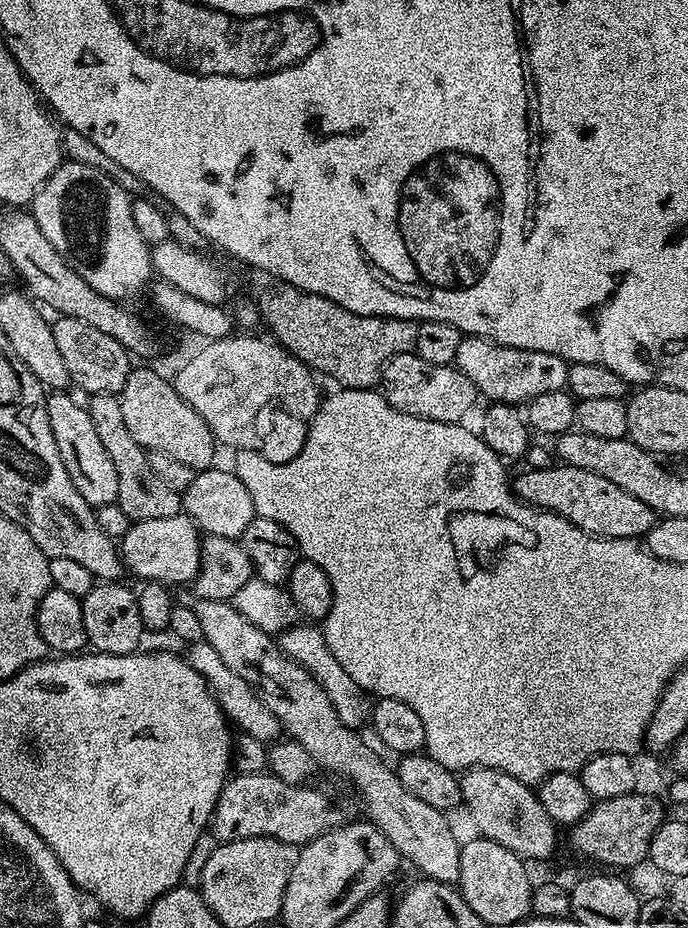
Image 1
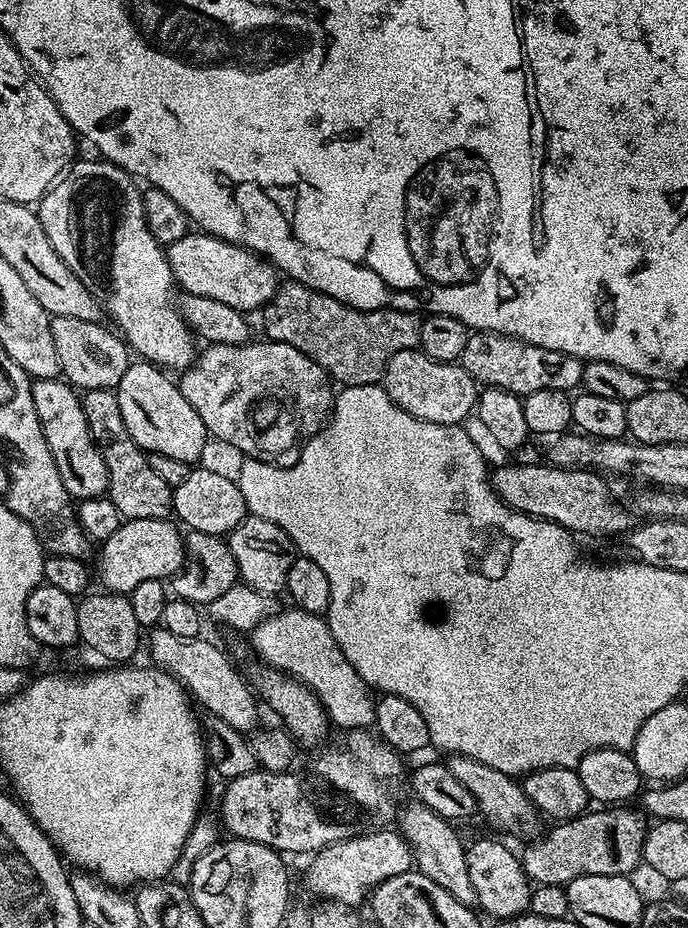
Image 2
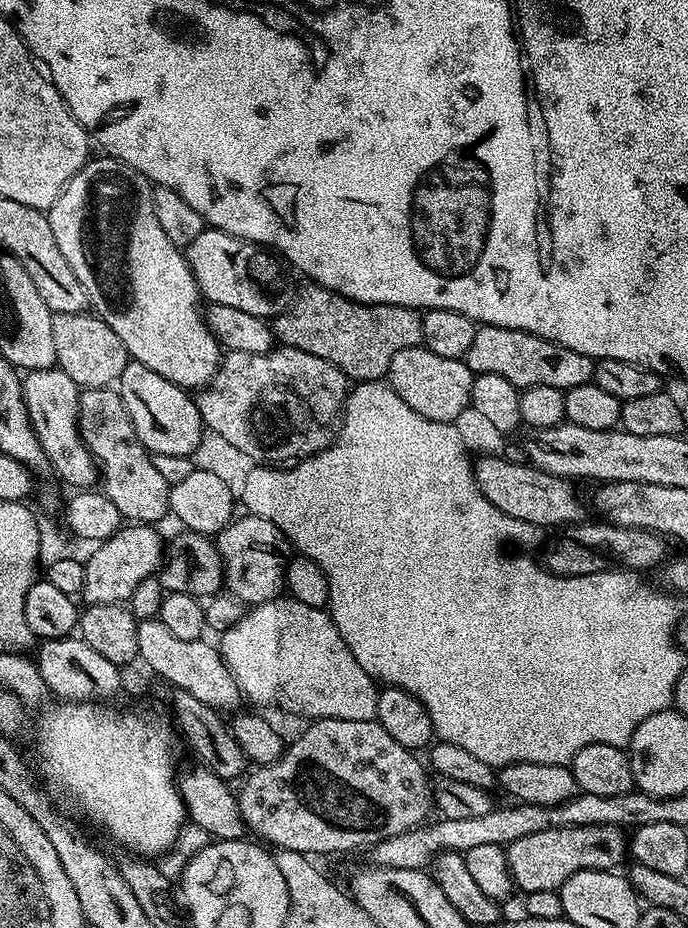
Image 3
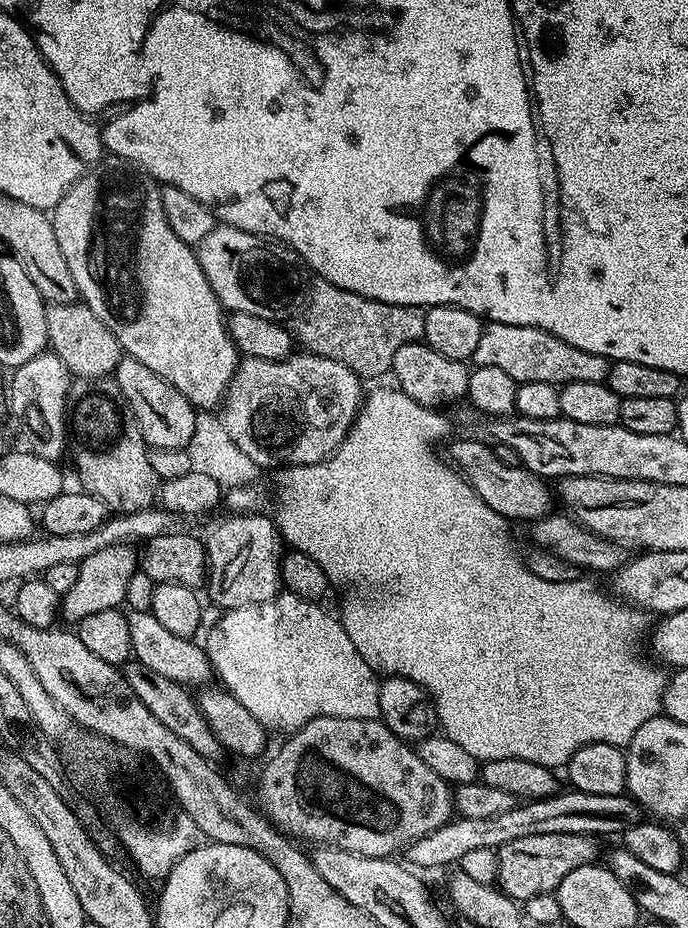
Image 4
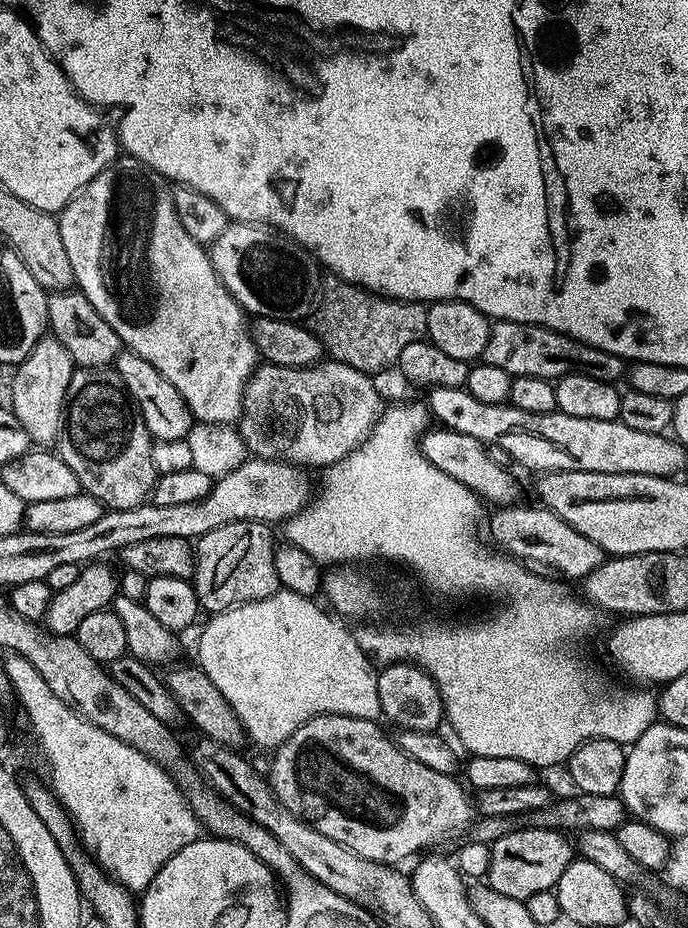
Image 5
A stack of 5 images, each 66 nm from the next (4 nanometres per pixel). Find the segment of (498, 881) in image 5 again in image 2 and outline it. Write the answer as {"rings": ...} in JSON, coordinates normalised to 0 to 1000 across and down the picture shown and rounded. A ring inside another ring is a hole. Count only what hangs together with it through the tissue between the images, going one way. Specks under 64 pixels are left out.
{"rings":[[[872,869],[833,884],[813,885],[759,918],[762,940],[775,954],[824,955],[834,946],[858,942],[917,945],[936,925],[936,904],[945,888],[935,874],[919,869]]]}

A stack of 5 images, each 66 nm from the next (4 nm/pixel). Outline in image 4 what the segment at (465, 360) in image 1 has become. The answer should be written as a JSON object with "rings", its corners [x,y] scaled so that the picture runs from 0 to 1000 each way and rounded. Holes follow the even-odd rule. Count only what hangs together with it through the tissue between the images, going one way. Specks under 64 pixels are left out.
{"rings":[[[714,347],[703,350],[701,365],[695,369],[695,377],[689,377],[685,391],[695,397],[719,394],[724,399],[731,399],[735,403],[741,403],[741,407],[747,407],[751,414],[799,412],[810,416],[827,414],[830,409],[834,412],[869,412],[876,414],[882,411],[887,395],[885,388],[875,381],[858,381],[858,377],[840,377],[840,373],[828,373],[828,369],[817,369],[817,364],[811,364],[786,353],[717,349]]]}

